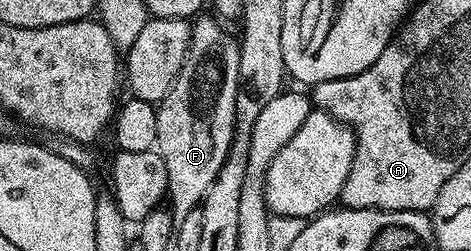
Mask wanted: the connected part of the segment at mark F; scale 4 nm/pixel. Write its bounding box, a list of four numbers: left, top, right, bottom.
[155,16,240,224]

